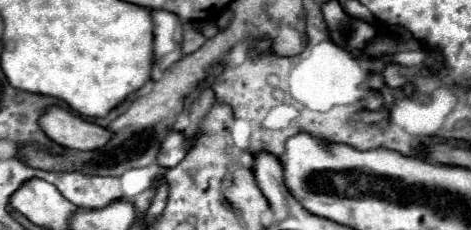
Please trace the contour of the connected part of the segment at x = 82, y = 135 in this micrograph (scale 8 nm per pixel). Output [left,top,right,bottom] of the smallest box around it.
[39,105,111,151]

